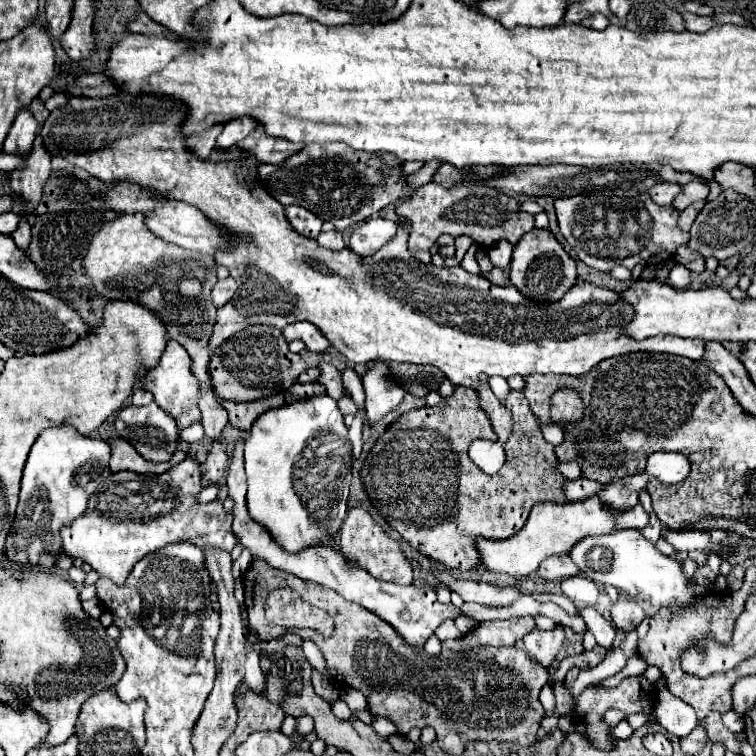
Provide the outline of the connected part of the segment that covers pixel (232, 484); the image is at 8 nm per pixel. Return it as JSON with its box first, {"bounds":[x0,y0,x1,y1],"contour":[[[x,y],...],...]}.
{"bounds":[226,437,456,649],"contour":[[[240,437],[234,443],[232,449],[232,457],[230,457],[230,465],[226,471],[226,485],[228,485],[228,493],[234,499],[234,525],[232,529],[236,531],[240,543],[252,551],[254,557],[264,559],[270,567],[292,573],[300,579],[308,579],[314,581],[318,585],[324,585],[328,589],[334,589],[336,593],[340,593],[344,599],[362,605],[364,609],[376,613],[380,619],[384,619],[388,625],[392,625],[400,637],[416,649],[422,649],[424,643],[428,641],[428,637],[438,629],[438,625],[448,619],[448,617],[456,617],[456,607],[454,605],[442,605],[436,599],[436,591],[432,587],[402,587],[402,585],[394,585],[394,583],[384,583],[374,579],[372,575],[368,575],[368,571],[360,569],[360,567],[350,567],[350,563],[346,559],[342,559],[340,551],[334,551],[332,547],[308,547],[306,551],[300,553],[288,553],[284,551],[274,539],[272,535],[268,535],[268,531],[256,523],[254,519],[250,519],[248,515],[248,507],[246,507],[246,473],[244,473],[244,439]]]}

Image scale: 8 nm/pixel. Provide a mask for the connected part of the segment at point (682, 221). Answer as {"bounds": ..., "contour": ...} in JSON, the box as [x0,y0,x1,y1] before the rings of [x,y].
{"bounds":[678,201,704,231],"contour":[[[696,201],[696,203],[692,203],[690,207],[686,207],[686,209],[680,213],[678,225],[680,225],[682,231],[690,231],[690,227],[692,227],[692,223],[694,223],[694,219],[696,219],[696,215],[700,213],[702,207],[704,207],[704,201]]]}

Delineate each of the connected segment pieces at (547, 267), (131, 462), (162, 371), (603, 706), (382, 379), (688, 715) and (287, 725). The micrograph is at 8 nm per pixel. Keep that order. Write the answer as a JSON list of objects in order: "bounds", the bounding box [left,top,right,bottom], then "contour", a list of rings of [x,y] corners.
[{"bounds":[510,229,576,303],"contour":[[[534,229],[524,235],[514,247],[510,281],[526,299],[536,303],[554,303],[576,283],[576,263],[550,231]]]},{"bounds":[108,435,186,473],"contour":[[[114,435],[108,437],[108,443],[112,447],[112,459],[110,459],[110,471],[116,473],[116,471],[134,471],[134,473],[162,473],[162,471],[168,471],[172,465],[180,463],[186,459],[186,451],[178,451],[178,455],[166,465],[166,463],[152,463],[152,461],[146,461],[128,441],[124,439],[118,439]]]},{"bounds":[138,339,200,429],"contour":[[[168,339],[166,349],[164,349],[158,365],[148,369],[138,379],[138,383],[140,383],[142,389],[146,389],[146,391],[150,391],[154,395],[154,401],[166,413],[172,413],[172,417],[178,423],[178,429],[184,429],[186,425],[192,425],[192,423],[200,421],[200,409],[198,409],[200,389],[198,389],[198,383],[196,383],[194,375],[190,373],[190,355],[184,351],[184,347],[180,347],[180,343]]]},{"bounds":[576,677,656,749],"contour":[[[626,677],[624,681],[620,681],[616,687],[602,687],[598,683],[590,683],[580,695],[578,695],[578,703],[576,703],[576,719],[582,721],[586,725],[586,731],[584,731],[584,737],[598,749],[612,749],[616,745],[616,739],[610,735],[612,733],[612,727],[604,721],[604,713],[608,709],[620,709],[624,713],[624,719],[628,715],[634,715],[634,713],[642,713],[642,711],[650,711],[654,705],[652,705],[652,695],[656,695],[656,689],[654,685],[650,685],[648,681],[642,683],[642,677]]]},{"bounds":[362,361,406,425],"contour":[[[382,361],[368,365],[368,373],[362,377],[362,383],[366,391],[366,421],[370,425],[398,407],[406,395],[406,391],[390,379],[388,367]]]},{"bounds":[655,688,697,737],"contour":[[[665,688],[657,695],[655,704],[657,722],[668,733],[677,737],[686,737],[697,725],[697,716],[694,709],[675,697]]]},{"bounds":[281,716,304,742],"contour":[[[286,716],[281,727],[281,731],[284,732],[292,741],[302,742],[304,736],[296,735],[295,732],[296,719],[292,716]]]}]

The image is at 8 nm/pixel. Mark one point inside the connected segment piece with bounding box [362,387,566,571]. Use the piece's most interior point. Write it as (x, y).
(418, 474)

